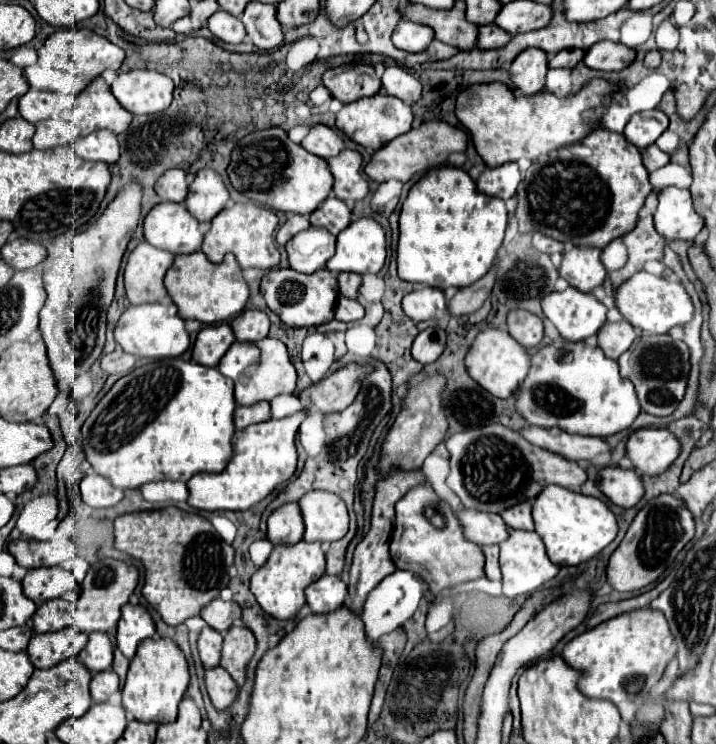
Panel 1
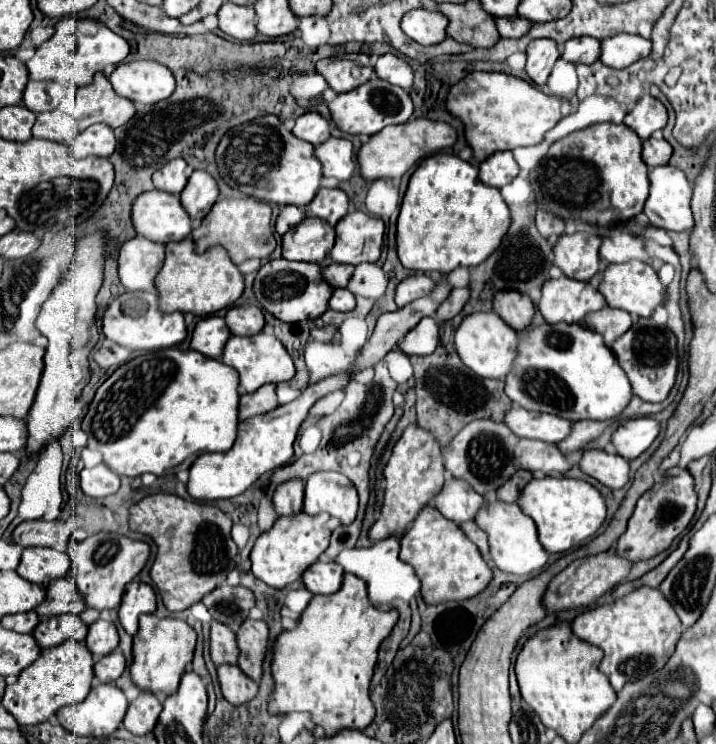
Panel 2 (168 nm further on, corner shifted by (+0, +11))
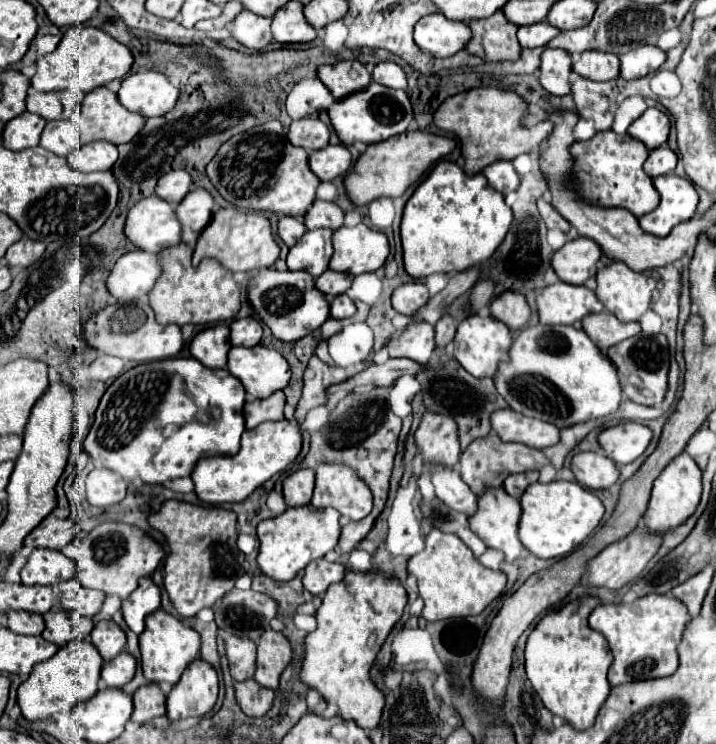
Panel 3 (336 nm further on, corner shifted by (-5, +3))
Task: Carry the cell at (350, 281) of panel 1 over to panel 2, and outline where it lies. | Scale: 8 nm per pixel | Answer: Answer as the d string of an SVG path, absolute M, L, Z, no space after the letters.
M331 262L331 264L327 264L323 268L323 276L333 288L345 288L349 278L351 278L351 274L353 274L353 266L349 266L349 264Z

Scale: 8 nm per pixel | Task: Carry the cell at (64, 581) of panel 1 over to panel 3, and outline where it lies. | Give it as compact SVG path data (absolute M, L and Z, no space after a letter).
M34 548L24 568L20 570L22 584L28 584L28 586L34 586L34 584L56 586L64 580L74 578L74 574L76 574L74 560L50 548Z

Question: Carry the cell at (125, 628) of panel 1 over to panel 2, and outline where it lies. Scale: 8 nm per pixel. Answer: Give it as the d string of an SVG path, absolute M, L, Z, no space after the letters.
M129 582L125 588L125 596L119 606L119 620L127 634L137 634L137 620L141 614L155 612L155 592L149 584L143 582Z

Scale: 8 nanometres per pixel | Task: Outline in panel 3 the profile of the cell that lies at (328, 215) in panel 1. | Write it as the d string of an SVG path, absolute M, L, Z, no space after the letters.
M314 200L314 204L304 216L304 224L308 230L316 230L316 228L338 230L342 222L344 222L344 212L334 202L326 202L326 200Z

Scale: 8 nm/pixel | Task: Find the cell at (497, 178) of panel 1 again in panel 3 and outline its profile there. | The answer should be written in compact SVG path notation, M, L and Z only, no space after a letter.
M494 162L494 164L486 166L482 172L488 178L488 184L502 194L516 190L520 184L520 178L518 178L512 162Z

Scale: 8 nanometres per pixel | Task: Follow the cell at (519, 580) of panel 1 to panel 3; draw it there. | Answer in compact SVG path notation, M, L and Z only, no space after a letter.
M502 486L500 488L486 488L480 496L478 496L478 508L472 516L468 516L468 524L472 528L472 532L488 546L488 548L496 548L504 552L504 558L508 562L520 558L526 554L522 542L518 540L518 520L520 520L520 502L510 496Z

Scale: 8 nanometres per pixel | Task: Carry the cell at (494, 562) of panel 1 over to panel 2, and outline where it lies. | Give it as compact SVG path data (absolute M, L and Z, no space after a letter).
M473 522L473 524L461 524L461 528L463 528L463 532L467 534L467 538L473 542L473 544L477 544L477 548L481 550L481 554L483 554L483 558L485 560L489 560L489 542L487 542L487 534Z

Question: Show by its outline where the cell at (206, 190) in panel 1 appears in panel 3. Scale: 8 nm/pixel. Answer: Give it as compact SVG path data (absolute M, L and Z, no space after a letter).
M192 188L176 208L178 222L182 226L182 242L194 246L202 230L212 218L214 200L204 188Z

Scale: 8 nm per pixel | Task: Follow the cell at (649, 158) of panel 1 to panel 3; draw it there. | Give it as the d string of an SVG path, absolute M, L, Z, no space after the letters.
M668 146L654 148L648 156L648 160L644 162L644 172L650 178L670 174L670 172L674 172L674 168L676 168L676 154Z

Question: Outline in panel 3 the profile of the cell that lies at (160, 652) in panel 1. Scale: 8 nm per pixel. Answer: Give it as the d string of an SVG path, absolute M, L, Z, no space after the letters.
M158 608L150 616L146 616L146 628L140 634L140 652L142 652L142 670L150 682L176 684L188 662L200 656L200 634L190 626L186 626L176 616Z

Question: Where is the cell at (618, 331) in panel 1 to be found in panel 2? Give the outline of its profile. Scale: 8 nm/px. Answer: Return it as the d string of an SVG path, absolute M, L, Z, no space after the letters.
M605 306L601 308L601 312L591 312L591 316L585 318L585 326L601 334L605 344L611 346L619 336L623 336L633 326L633 322L631 322L629 312Z

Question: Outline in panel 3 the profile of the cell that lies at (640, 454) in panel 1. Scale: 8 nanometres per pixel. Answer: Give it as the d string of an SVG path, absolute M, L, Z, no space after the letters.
M620 422L598 434L598 442L608 458L616 464L628 464L636 460L648 446L652 430L636 422Z

